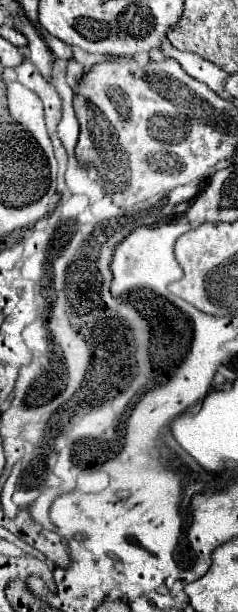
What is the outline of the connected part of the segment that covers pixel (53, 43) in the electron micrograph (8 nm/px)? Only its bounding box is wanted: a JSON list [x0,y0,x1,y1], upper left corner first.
[43,34,73,62]

